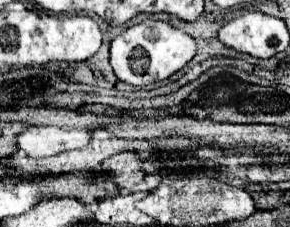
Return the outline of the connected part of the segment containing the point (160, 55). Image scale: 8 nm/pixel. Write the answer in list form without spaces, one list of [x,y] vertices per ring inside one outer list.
[[[145,19],[137,25],[125,27],[111,41],[111,67],[121,81],[125,81],[133,87],[151,85],[155,81],[167,79],[175,71],[183,69],[195,55],[193,45],[195,45],[195,39],[191,35],[187,35],[183,29],[177,29],[167,21]]]

